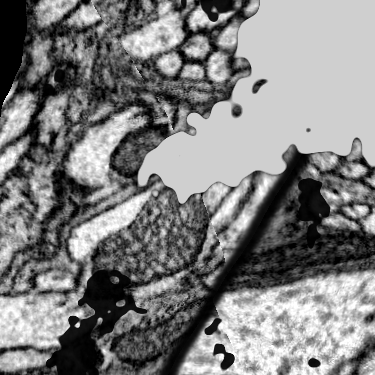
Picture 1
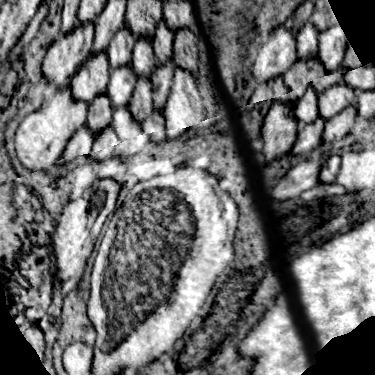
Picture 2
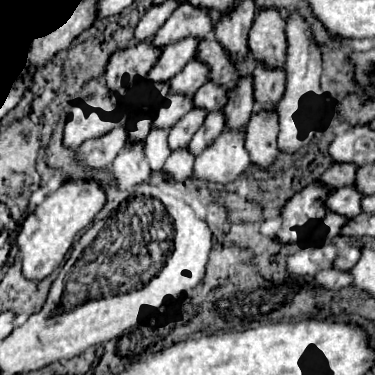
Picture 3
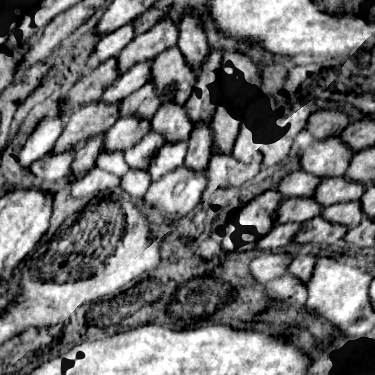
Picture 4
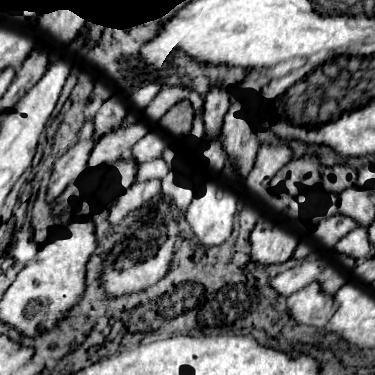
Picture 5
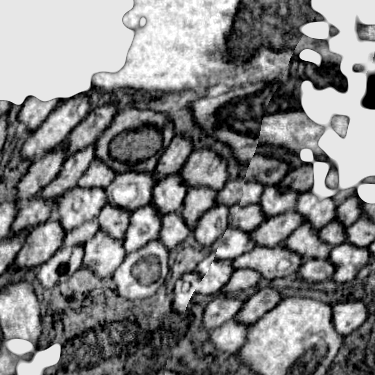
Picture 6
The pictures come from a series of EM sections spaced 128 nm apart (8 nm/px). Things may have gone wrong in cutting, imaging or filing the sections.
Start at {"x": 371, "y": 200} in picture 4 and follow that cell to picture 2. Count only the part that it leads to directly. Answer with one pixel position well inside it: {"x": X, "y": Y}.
{"x": 363, "y": 74}

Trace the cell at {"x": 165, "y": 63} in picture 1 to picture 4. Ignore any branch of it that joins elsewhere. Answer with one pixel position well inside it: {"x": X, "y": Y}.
{"x": 52, "y": 167}

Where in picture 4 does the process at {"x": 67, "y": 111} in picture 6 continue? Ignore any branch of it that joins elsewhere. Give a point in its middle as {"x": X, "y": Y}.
{"x": 111, "y": 45}

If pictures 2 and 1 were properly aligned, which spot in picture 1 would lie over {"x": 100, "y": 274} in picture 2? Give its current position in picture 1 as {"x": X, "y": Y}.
{"x": 96, "y": 231}

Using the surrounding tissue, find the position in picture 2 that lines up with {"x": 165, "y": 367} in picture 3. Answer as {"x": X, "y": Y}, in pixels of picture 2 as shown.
{"x": 243, "y": 341}

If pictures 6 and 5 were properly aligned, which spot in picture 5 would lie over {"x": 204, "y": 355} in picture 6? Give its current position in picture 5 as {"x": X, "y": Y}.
{"x": 257, "y": 338}

